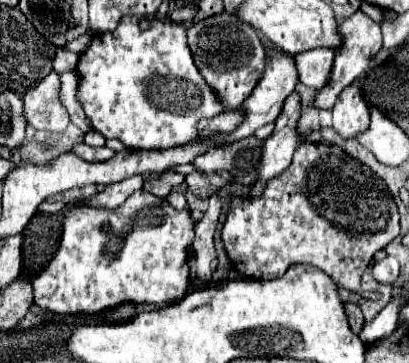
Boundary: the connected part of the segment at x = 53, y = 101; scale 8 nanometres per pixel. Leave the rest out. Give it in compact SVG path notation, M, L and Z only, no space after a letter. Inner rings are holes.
M52 70L36 88L24 96L24 112L28 124L38 130L64 132L70 124L68 112L60 102L60 76Z

